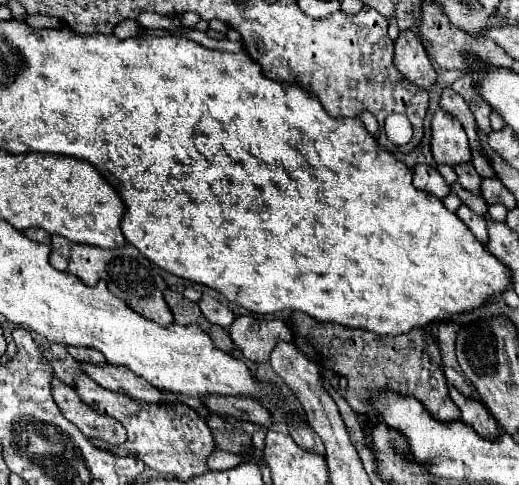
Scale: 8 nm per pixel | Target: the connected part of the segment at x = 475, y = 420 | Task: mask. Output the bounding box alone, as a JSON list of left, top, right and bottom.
[449,386,499,438]

